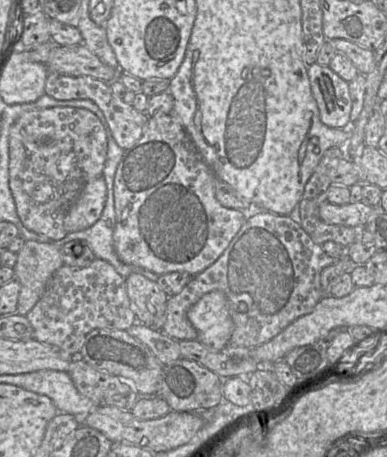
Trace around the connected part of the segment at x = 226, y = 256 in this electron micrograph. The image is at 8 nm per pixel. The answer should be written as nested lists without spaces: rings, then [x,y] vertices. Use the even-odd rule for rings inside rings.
[[[259,212],[246,219],[212,265],[192,276],[181,292],[168,297],[166,321],[161,331],[178,341],[197,339],[197,331],[188,320],[187,311],[206,293],[219,290],[228,299],[234,323],[228,345],[257,347],[314,309],[323,297],[321,271],[338,259],[328,255],[290,216]]]

